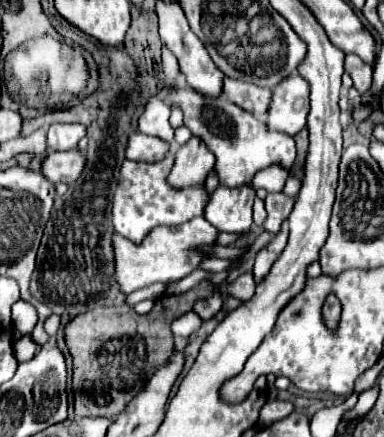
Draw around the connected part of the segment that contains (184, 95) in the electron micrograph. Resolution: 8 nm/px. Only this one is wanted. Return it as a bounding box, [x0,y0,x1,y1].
[159,86,295,188]

